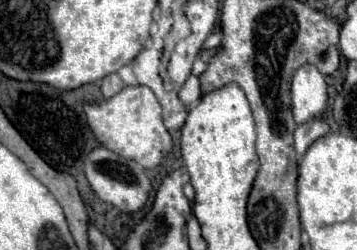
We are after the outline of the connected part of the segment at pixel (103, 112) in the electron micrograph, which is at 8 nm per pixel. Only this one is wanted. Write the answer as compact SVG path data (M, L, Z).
M125 86L119 94L115 94L109 100L103 100L99 104L85 104L87 122L91 124L91 130L95 132L97 140L111 148L113 152L119 152L119 156L127 156L129 160L135 160L143 168L155 168L165 154L171 152L171 136L163 126L161 118L161 106L147 86Z

